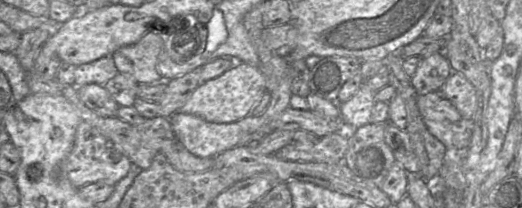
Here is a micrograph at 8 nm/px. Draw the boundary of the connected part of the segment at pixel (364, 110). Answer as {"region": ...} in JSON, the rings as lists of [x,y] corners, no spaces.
{"region":[[[365,81],[352,98],[338,104],[342,122],[351,129],[370,123],[372,109],[376,103],[374,94]]]}

